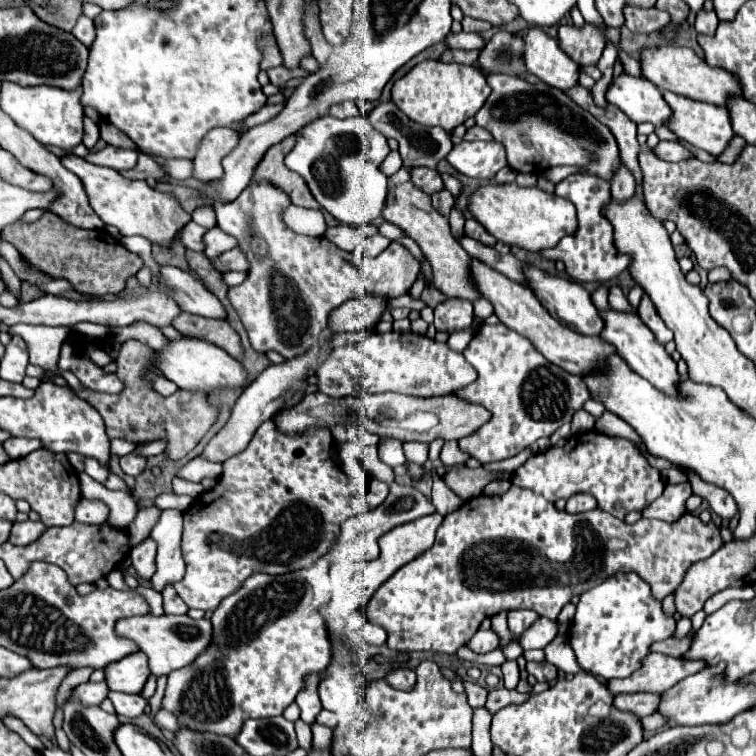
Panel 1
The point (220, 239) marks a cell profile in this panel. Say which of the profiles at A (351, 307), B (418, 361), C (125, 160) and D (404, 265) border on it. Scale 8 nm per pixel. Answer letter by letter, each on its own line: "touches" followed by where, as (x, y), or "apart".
A: apart
B: apart
C: apart
D: touches (227, 234)

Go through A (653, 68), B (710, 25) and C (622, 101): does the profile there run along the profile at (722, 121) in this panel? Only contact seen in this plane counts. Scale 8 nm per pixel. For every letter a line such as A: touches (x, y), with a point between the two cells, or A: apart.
A: touches (695, 100)
B: apart
C: touches (669, 106)

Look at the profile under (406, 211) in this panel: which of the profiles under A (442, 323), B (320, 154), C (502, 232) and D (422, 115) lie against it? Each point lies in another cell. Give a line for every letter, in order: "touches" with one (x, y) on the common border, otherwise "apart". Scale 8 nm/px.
A: touches (461, 298)
B: touches (385, 199)
C: apart
D: apart

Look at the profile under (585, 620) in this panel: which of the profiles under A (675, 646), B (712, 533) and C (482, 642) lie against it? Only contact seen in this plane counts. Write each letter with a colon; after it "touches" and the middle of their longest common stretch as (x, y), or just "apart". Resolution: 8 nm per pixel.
A: touches (658, 640)
B: touches (626, 571)
C: apart

